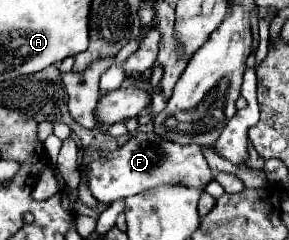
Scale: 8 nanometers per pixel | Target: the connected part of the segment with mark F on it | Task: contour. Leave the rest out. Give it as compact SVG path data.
M139 132L139 136L131 138L125 146L87 164L87 172L83 178L85 178L89 192L99 202L109 204L117 198L141 194L143 190L149 190L149 188L155 188L161 184L183 182L189 186L207 186L207 182L213 180L213 174L211 174L207 160L201 154L201 148L197 144L177 146L173 142L161 140L153 132L149 132L149 134Z

